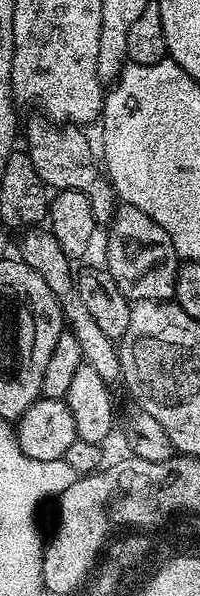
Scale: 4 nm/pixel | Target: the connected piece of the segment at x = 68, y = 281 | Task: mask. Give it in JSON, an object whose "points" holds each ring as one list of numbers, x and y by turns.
{"points":[[30,228,21,235,18,242,17,257,28,264,40,276,44,276,44,284,52,288,52,296,62,309,62,321,68,327,68,332,76,336,80,344,80,352,85,365,92,367,100,375,100,380,104,380,106,385,114,388,122,382,122,369,120,368,120,356,115,339,104,336,104,331,96,325,96,319,88,313,88,308,84,308,84,300,80,300,80,292,76,285,76,270,72,265,72,259,64,256,64,251,60,249,60,244,56,244,56,236,52,236,49,229]]}

